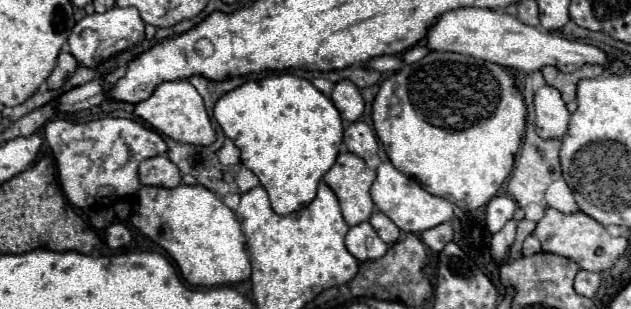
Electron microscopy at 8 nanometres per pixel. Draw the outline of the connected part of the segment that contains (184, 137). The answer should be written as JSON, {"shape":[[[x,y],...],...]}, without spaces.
{"shape":[[[172,80],[162,82],[154,94],[136,104],[136,114],[148,122],[154,130],[166,134],[168,138],[182,142],[182,144],[194,144],[194,146],[210,146],[216,140],[216,132],[212,128],[212,122],[208,118],[208,112],[204,108],[204,102],[196,88],[188,80]]]}

